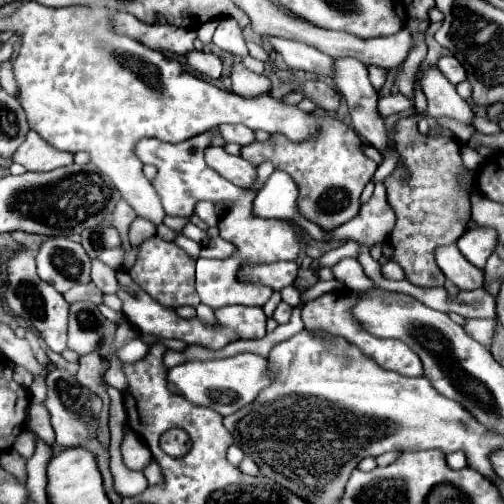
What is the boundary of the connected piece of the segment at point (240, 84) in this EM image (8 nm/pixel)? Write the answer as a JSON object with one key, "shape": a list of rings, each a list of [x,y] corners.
{"shape":[[[234,63],[230,71],[232,91],[242,97],[256,97],[270,91],[270,81],[264,75],[256,75],[242,63]]]}

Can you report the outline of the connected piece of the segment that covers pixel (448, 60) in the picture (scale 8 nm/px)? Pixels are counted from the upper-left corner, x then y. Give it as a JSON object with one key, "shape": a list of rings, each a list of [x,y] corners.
{"shape":[[[452,55],[442,57],[442,59],[438,61],[438,69],[444,73],[444,77],[448,77],[448,81],[450,81],[452,85],[458,85],[458,83],[462,83],[462,81],[466,79],[466,73],[464,73],[462,65],[460,65],[460,63],[456,61],[456,57],[452,57]]]}

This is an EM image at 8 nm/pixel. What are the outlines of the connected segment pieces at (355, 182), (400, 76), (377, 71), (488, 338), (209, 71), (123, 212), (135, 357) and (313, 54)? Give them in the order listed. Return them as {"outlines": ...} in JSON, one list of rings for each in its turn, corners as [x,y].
{"outlines":[[[[324,113],[324,133],[316,141],[288,141],[288,137],[270,135],[268,141],[244,145],[240,157],[254,167],[270,161],[274,169],[288,173],[298,185],[298,211],[318,227],[332,231],[360,211],[360,193],[376,171],[376,163],[362,151],[364,141],[358,133],[336,117]]],[[[416,35],[416,49],[412,49],[412,53],[406,57],[402,69],[396,73],[394,83],[398,85],[400,93],[404,93],[406,97],[412,99],[412,91],[414,91],[414,81],[416,75],[420,71],[420,63],[426,57],[426,43],[424,43],[424,35]]],[[[368,67],[368,71],[370,71],[372,87],[374,87],[376,91],[380,91],[380,89],[384,87],[384,81],[386,81],[386,77],[384,77],[384,69],[380,69],[380,67]]],[[[466,319],[466,325],[464,325],[464,331],[476,339],[480,345],[484,345],[486,349],[492,347],[492,337],[496,333],[496,321],[494,319]]],[[[194,49],[192,53],[186,53],[186,63],[194,71],[198,71],[202,75],[208,75],[212,79],[218,79],[220,73],[222,73],[222,61],[212,53],[204,53],[204,51]]],[[[120,199],[120,201],[116,203],[116,209],[114,209],[114,213],[110,215],[110,219],[112,219],[112,225],[114,225],[114,227],[120,231],[120,235],[122,235],[122,249],[128,253],[128,251],[130,251],[130,243],[128,243],[126,233],[128,233],[130,221],[136,219],[136,211],[134,211],[124,199]]],[[[132,339],[122,347],[122,363],[136,363],[148,355],[148,345],[142,339]]],[[[268,37],[266,39],[270,43],[270,47],[280,53],[286,61],[286,65],[290,69],[302,69],[302,71],[310,71],[316,75],[326,75],[332,77],[332,57],[320,53],[318,49],[298,43],[298,41],[288,41],[288,39],[280,39],[280,37]]]]}

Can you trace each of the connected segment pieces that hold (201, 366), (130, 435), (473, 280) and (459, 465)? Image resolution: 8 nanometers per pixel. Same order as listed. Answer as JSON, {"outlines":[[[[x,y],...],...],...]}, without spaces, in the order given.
{"outlines":[[[[240,353],[226,359],[210,361],[186,361],[168,369],[168,389],[176,395],[182,395],[194,405],[208,407],[222,417],[238,411],[256,398],[256,395],[268,387],[270,375],[266,373],[266,357],[254,353]]],[[[126,431],[120,443],[120,451],[122,451],[122,461],[128,469],[132,471],[142,471],[148,461],[152,459],[150,449],[144,445],[144,441],[134,433],[134,431]]],[[[446,245],[436,249],[436,263],[446,275],[446,279],[450,279],[462,291],[472,291],[482,287],[484,281],[482,269],[476,269],[470,261],[466,261],[456,245]]],[[[460,451],[446,455],[446,463],[448,463],[450,469],[464,469],[464,467],[468,465],[468,463],[466,463],[466,455],[460,453]]]]}

